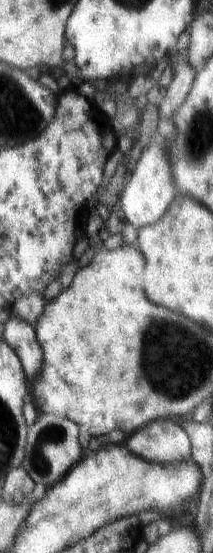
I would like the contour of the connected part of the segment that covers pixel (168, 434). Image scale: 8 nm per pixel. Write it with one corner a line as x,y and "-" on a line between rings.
170,419
152,421
126,440
127,452
148,462
182,464
191,462
191,442
180,423

